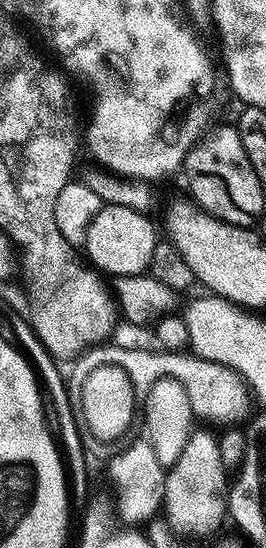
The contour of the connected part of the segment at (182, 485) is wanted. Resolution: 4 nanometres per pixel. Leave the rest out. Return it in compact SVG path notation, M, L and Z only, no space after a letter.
M193 430L186 448L178 460L168 469L165 478L164 515L174 529L185 532L213 532L227 520L227 480L225 484L225 460L221 457L221 444L209 432Z

